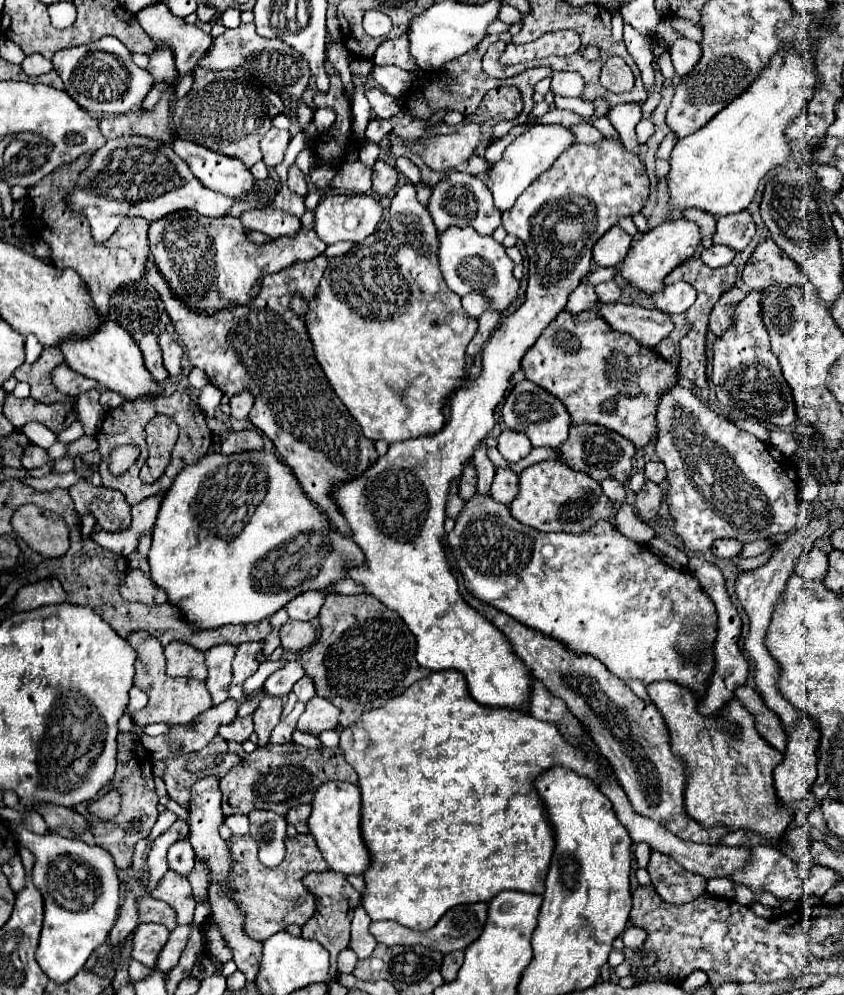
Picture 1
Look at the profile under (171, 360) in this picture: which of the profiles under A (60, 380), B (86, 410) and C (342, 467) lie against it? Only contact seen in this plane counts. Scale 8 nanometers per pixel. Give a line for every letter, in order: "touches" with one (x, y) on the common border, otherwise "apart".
A: apart
B: apart
C: touches (179, 340)

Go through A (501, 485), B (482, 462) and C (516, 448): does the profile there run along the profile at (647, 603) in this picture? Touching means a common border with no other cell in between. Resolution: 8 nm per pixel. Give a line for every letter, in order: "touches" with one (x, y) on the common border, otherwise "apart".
A: touches (498, 501)
B: touches (482, 495)
C: apart

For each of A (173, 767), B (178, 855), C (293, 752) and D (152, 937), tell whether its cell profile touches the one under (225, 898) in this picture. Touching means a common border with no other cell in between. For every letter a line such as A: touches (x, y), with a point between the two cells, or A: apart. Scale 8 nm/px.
A: touches (190, 790)
B: touches (192, 848)
C: touches (221, 799)
D: apart

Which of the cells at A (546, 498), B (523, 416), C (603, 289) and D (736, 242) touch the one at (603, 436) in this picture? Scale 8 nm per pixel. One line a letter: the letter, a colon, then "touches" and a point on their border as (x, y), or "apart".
A: touches (581, 472)
B: touches (567, 437)
C: apart
D: apart

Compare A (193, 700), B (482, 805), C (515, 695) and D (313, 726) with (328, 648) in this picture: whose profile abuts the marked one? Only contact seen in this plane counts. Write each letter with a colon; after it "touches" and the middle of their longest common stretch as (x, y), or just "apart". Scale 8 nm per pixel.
A: apart
B: touches (387, 701)
C: touches (406, 625)
D: touches (334, 705)

